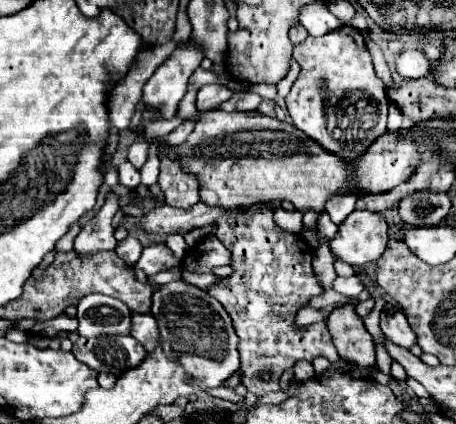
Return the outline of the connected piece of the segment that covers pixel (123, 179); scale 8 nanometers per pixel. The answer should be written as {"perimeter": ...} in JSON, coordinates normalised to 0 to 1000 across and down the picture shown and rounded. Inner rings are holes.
{"perimeter":[[[272,382],[272,387],[259,396],[259,420],[263,420],[263,434],[268,434],[268,439],[289,443],[289,448],[298,448],[303,434],[307,434],[307,406],[303,406],[285,382]]]}

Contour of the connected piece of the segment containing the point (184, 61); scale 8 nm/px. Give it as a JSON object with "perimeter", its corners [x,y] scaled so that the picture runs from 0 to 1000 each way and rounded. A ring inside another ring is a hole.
{"perimeter":[[[434,104],[386,113],[373,137],[342,160],[333,184],[316,203],[316,255],[342,264],[355,283],[377,283],[390,259],[390,241],[412,212],[421,170],[439,156],[447,123]]]}

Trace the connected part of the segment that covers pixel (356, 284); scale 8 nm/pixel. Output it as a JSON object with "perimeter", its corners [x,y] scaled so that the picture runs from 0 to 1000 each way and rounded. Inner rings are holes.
{"perimeter":[[[785,651],[741,653],[732,663],[728,682],[752,698],[772,698],[772,703],[789,698],[789,689],[798,684],[789,675],[789,656]]]}

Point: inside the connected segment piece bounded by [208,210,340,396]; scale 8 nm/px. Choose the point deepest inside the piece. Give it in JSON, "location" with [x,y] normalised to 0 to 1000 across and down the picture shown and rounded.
{"location":[599,656]}

